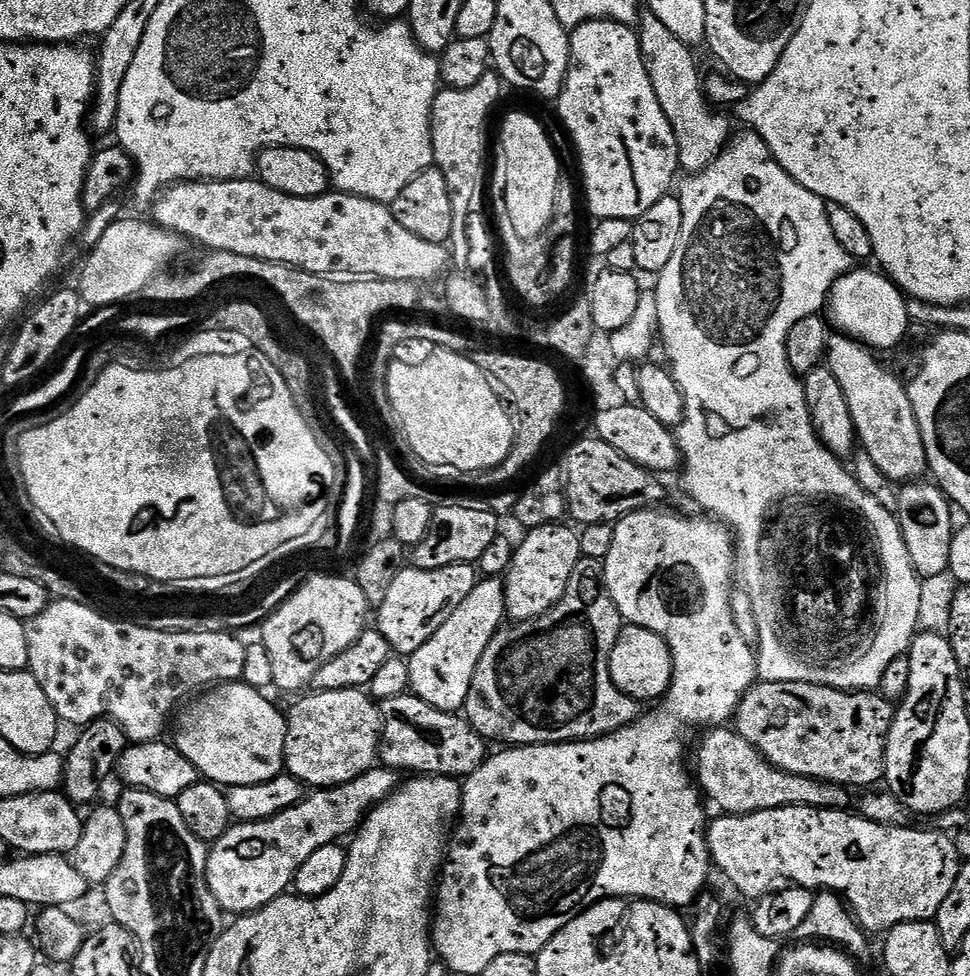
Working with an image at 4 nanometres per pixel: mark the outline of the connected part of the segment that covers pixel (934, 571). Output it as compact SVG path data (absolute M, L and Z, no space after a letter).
M908 482L899 489L898 508L895 513L900 521L906 550L910 550L910 562L914 562L917 574L928 580L948 571L954 533L950 526L950 501L944 495L943 488L935 482L924 483Z

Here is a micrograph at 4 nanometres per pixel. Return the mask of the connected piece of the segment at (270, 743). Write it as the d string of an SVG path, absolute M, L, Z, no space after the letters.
M243 682L221 684L205 691L195 701L197 704L181 718L174 746L194 765L197 773L205 781L217 786L237 788L270 782L285 771L284 747L288 722L285 713L283 711L280 713L264 696L267 695L261 689L251 688L249 684Z

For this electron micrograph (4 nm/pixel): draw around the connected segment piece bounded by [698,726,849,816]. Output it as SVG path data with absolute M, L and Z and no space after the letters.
M716 726L711 730L705 731L708 732L704 737L700 740L700 780L698 776L698 784L702 789L703 795L705 797L708 796L713 800L714 803L720 807L719 811L721 813L730 815L730 816L745 816L746 814L750 814L751 812L761 812L762 810L770 810L771 808L785 808L786 806L790 806L791 804L811 804L814 808L839 808L843 809L845 807L844 804L848 800L849 793L845 791L845 789L841 788L838 784L826 784L822 780L815 780L814 778L806 778L805 776L795 776L794 774L790 774L789 772L783 772L782 770L778 770L777 768L772 767L771 764L768 763L767 760L764 759L764 755L758 751L756 747L753 746L750 742L746 742L744 738L742 738L738 733L728 726Z

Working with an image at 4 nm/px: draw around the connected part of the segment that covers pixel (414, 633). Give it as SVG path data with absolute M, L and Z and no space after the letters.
M455 564L442 570L422 570L415 566L405 566L398 578L394 578L382 606L375 609L375 631L380 632L382 638L386 638L393 653L410 658L415 652L422 650L422 646L426 646L426 642L434 638L442 622L446 622L446 618L450 618L450 614L454 614L454 610L458 610L462 602L466 602L476 583L476 564Z

